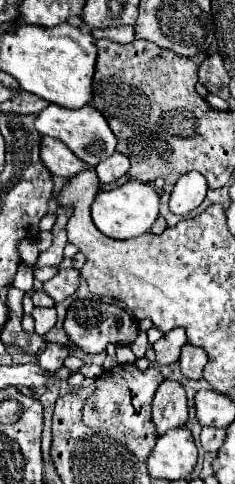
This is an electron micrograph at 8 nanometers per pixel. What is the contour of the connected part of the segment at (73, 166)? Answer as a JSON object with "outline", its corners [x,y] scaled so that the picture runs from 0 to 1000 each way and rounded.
{"outline":[[[179,287],[179,304],[170,304],[170,324],[187,333],[187,341],[221,353],[221,362],[255,362],[255,366],[315,366],[357,349],[383,349],[374,337],[323,329],[323,320],[306,320],[306,312],[238,291],[238,287]]]}

